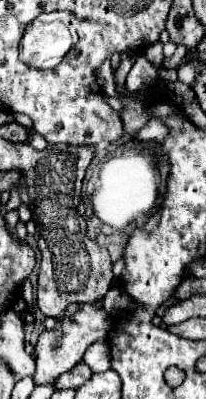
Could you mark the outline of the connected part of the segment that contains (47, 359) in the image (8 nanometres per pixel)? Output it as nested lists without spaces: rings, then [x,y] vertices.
[[[78,303],[78,313],[58,317],[54,329],[46,329],[38,337],[38,343],[36,343],[36,349],[34,349],[34,357],[36,357],[34,383],[52,383],[60,373],[70,371],[76,363],[82,361],[84,351],[92,343],[108,337],[110,329],[112,329],[110,315],[94,303],[88,303],[88,305]]]

